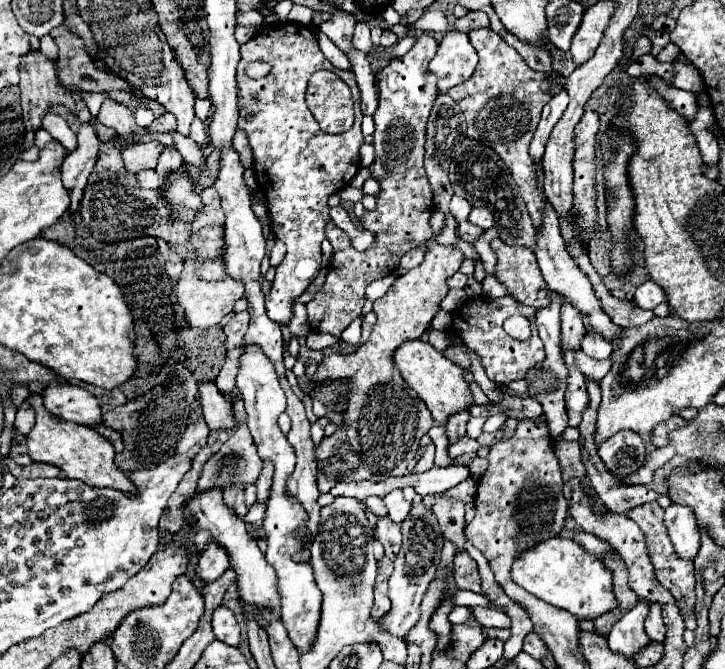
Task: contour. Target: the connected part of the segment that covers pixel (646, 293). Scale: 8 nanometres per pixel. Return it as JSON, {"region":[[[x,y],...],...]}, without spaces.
{"region":[[[645,281],[645,283],[641,283],[641,285],[637,287],[637,291],[635,291],[635,301],[637,301],[637,305],[639,305],[641,309],[653,311],[659,303],[665,301],[665,293],[663,293],[663,289],[661,289],[657,283]]]}

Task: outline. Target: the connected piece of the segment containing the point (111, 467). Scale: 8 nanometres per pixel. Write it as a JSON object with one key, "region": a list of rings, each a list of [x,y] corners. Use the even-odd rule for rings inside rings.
{"region":[[[31,395],[29,401],[37,413],[37,421],[31,433],[27,435],[27,447],[33,461],[55,465],[63,469],[69,479],[79,479],[91,487],[99,487],[99,489],[107,487],[107,489],[117,489],[117,491],[133,493],[133,495],[137,493],[133,481],[121,469],[115,467],[113,447],[105,437],[101,437],[97,431],[89,431],[89,427],[85,425],[79,425],[79,423],[73,425],[53,417],[51,413],[47,413],[43,399],[39,395]]]}

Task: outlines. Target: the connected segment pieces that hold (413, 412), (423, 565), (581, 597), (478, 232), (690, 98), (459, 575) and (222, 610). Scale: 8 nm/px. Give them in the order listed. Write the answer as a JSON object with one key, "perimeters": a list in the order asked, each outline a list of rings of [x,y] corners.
{"perimeters":[[[[429,243],[427,251],[425,251],[425,261],[419,267],[409,269],[407,273],[399,275],[395,279],[395,283],[389,287],[389,291],[373,303],[373,313],[377,315],[377,323],[373,325],[373,331],[371,331],[371,337],[367,339],[367,343],[363,343],[351,355],[333,353],[329,357],[323,357],[323,361],[319,363],[317,373],[309,381],[311,385],[321,387],[321,385],[333,383],[333,381],[347,383],[347,393],[343,395],[343,399],[345,399],[343,423],[335,429],[333,435],[323,437],[323,441],[319,443],[319,447],[315,451],[315,455],[317,455],[317,487],[321,493],[329,493],[335,487],[335,483],[341,483],[341,481],[365,481],[365,479],[367,481],[383,481],[391,475],[411,473],[409,467],[415,459],[419,439],[423,435],[427,435],[427,431],[433,427],[435,421],[433,421],[429,409],[425,407],[425,403],[417,397],[417,393],[413,393],[413,389],[401,377],[399,369],[393,363],[393,353],[405,341],[421,339],[421,335],[431,329],[433,317],[441,311],[441,301],[449,293],[447,279],[459,271],[463,259],[465,259],[465,255],[457,247]]],[[[419,503],[419,505],[411,505],[407,519],[401,523],[401,535],[403,535],[403,545],[395,559],[393,575],[389,579],[389,597],[393,605],[391,611],[379,621],[379,625],[385,627],[395,637],[405,639],[405,633],[409,633],[409,629],[417,623],[421,599],[433,579],[433,573],[437,571],[441,559],[441,547],[443,547],[443,533],[435,513],[429,511],[425,503]]],[[[553,537],[525,551],[513,563],[511,577],[537,599],[573,613],[577,619],[597,619],[617,607],[613,593],[613,571],[597,557],[587,553],[579,543],[563,537]]],[[[461,221],[461,223],[459,223],[459,237],[461,237],[463,241],[475,243],[483,233],[485,233],[485,229],[481,229],[481,227],[477,227],[477,225],[469,223],[469,221]]],[[[661,77],[651,79],[651,81],[653,81],[653,85],[657,87],[657,91],[659,91],[665,99],[671,101],[671,107],[673,107],[675,111],[679,111],[681,115],[685,115],[685,119],[687,119],[689,123],[697,117],[697,109],[699,109],[699,107],[697,107],[697,101],[695,101],[695,95],[693,95],[693,93],[667,87]]],[[[461,551],[455,555],[455,585],[459,589],[469,589],[469,591],[481,591],[479,583],[479,573],[477,573],[477,563],[469,557],[469,553]]],[[[217,607],[213,611],[213,633],[215,633],[215,639],[231,645],[231,647],[237,647],[239,645],[239,623],[233,615],[231,609],[227,607]]]]}

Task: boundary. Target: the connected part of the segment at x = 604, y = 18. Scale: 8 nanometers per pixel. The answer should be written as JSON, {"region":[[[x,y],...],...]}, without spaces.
{"region":[[[599,1],[597,5],[585,9],[581,29],[571,43],[571,59],[575,61],[575,65],[583,65],[585,61],[589,61],[589,57],[593,57],[613,11],[615,1]]]}

